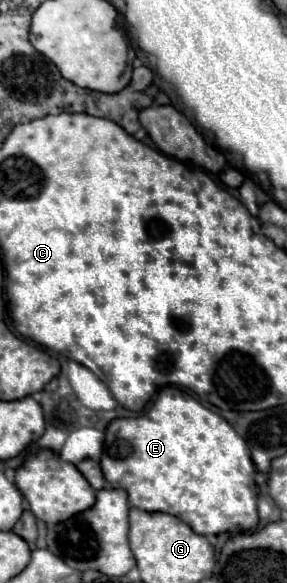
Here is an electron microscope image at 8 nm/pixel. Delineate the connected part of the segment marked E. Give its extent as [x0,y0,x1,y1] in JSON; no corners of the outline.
[100,387,258,534]

